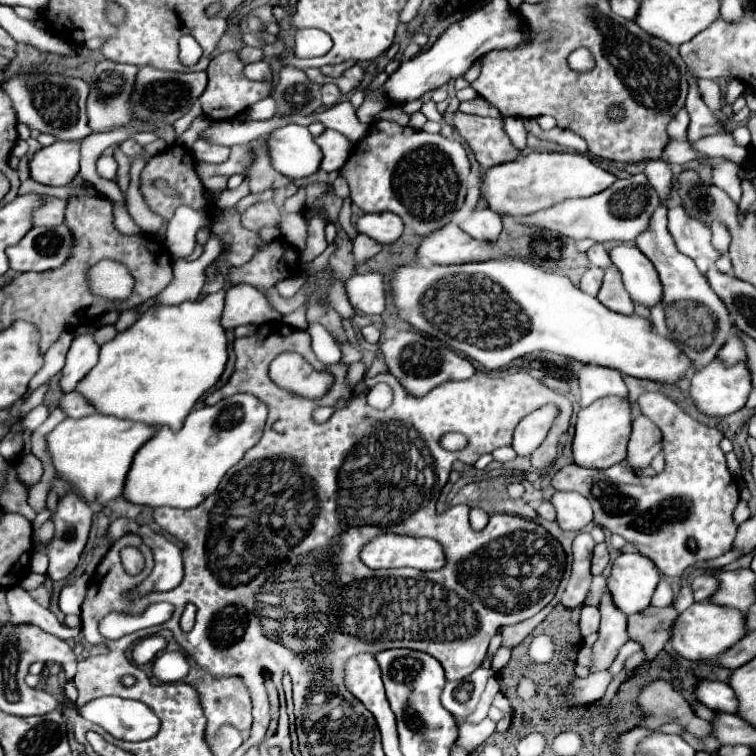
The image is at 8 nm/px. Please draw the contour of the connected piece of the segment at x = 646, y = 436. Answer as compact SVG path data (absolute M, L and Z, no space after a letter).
M639 415L633 421L633 433L627 449L629 469L639 473L645 467L649 467L653 457L661 451L661 439L661 429L655 427L655 423L649 417Z

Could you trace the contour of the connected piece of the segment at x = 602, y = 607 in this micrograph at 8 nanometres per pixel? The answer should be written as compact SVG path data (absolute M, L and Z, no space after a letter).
M609 589L603 593L599 601L599 611L601 611L601 627L599 627L599 641L593 645L591 673L609 669L619 647L629 641L627 615L621 613L621 609L617 609Z

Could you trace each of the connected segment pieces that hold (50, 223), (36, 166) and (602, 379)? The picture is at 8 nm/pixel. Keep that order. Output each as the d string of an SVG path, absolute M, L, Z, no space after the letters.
M45 197L45 205L35 211L35 225L47 225L47 227L57 227L65 221L65 209L67 201L57 199L57 197Z
M55 141L43 147L29 161L31 177L43 185L67 185L79 173L81 143L77 141Z
M583 365L577 375L579 389L581 389L581 407L587 407L589 401L617 395L627 397L627 385L617 369L601 367L601 365Z

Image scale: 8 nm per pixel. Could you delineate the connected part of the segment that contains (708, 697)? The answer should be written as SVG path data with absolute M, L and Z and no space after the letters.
M699 681L697 683L697 699L713 711L737 715L737 697L727 683Z

